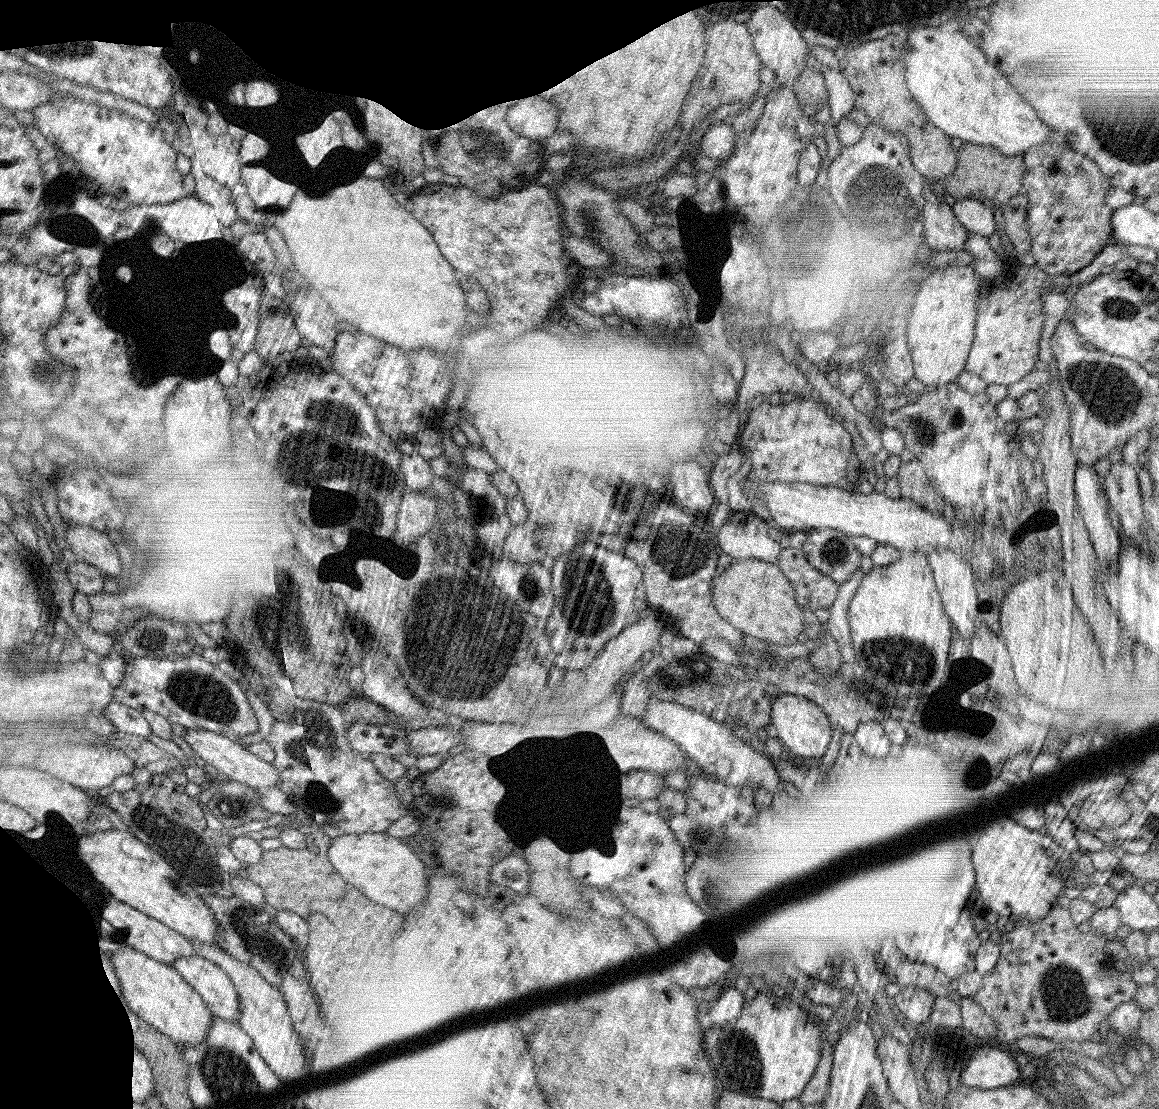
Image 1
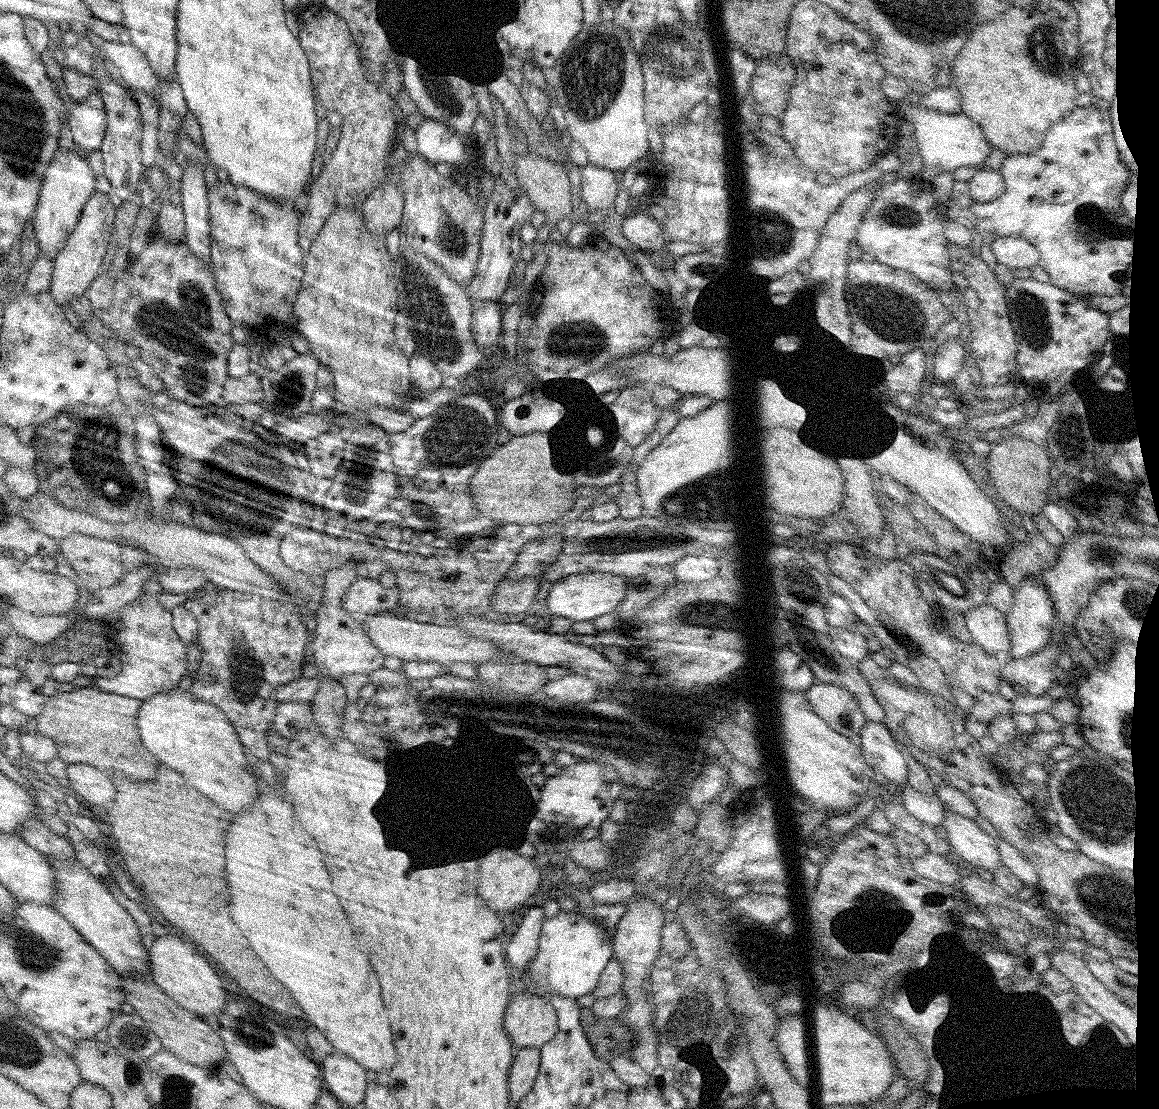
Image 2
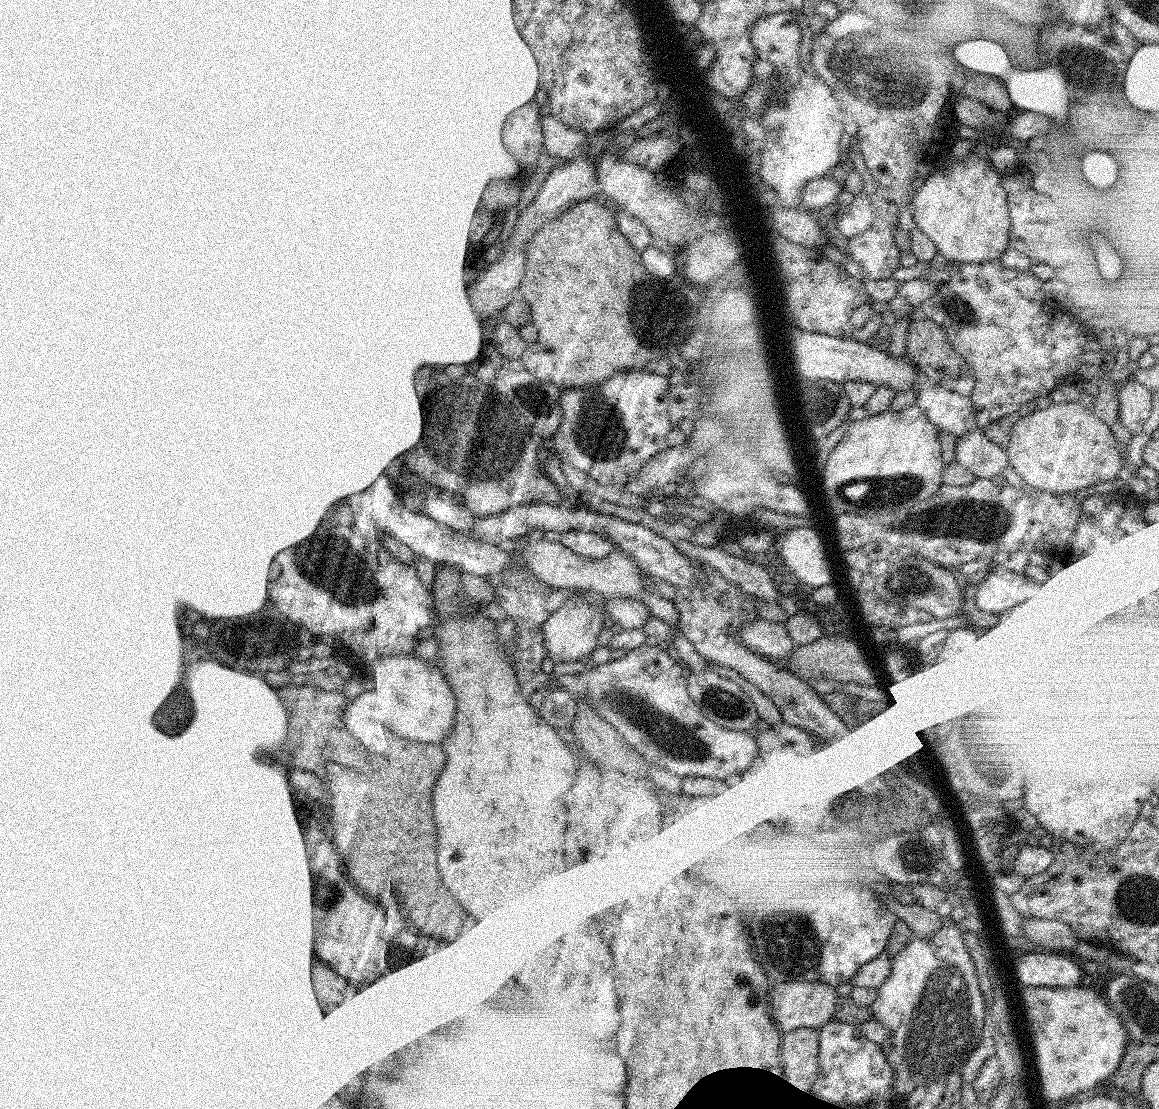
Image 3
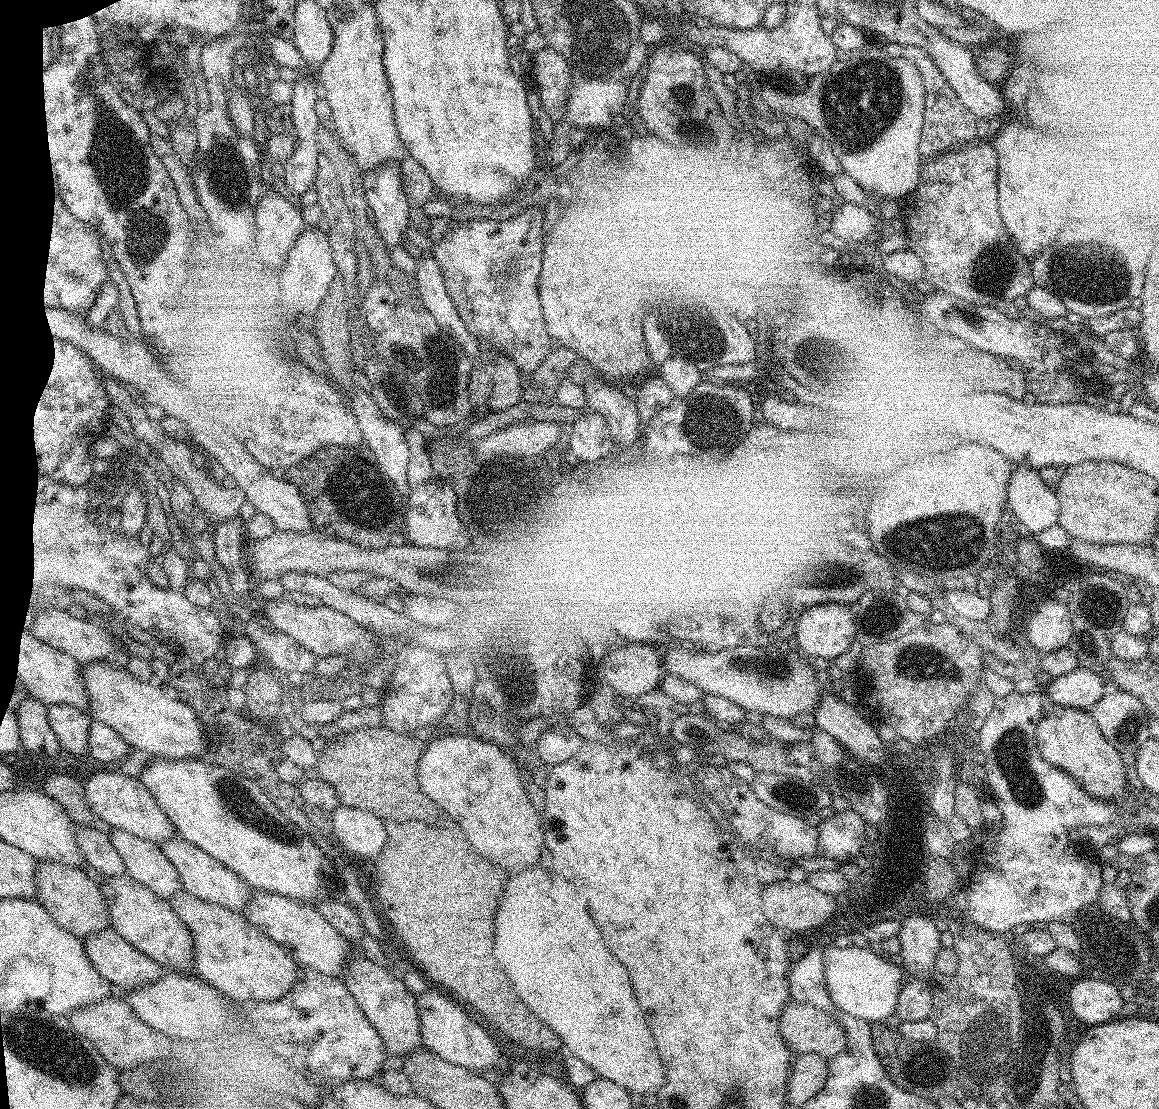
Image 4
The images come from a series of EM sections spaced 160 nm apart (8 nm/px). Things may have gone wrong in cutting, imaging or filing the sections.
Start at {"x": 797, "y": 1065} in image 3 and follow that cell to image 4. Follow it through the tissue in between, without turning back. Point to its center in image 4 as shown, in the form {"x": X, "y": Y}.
{"x": 809, "y": 1074}

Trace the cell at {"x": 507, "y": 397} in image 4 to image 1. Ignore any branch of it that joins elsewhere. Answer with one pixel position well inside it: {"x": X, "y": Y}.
{"x": 417, "y": 513}

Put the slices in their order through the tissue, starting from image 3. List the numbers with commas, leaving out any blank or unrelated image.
3, 1, 2, 4

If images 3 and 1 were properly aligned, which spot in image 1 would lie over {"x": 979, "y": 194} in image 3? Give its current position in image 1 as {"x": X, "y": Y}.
{"x": 952, "y": 321}

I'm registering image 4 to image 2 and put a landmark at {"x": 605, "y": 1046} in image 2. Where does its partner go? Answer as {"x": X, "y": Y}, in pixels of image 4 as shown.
{"x": 898, "y": 1072}

